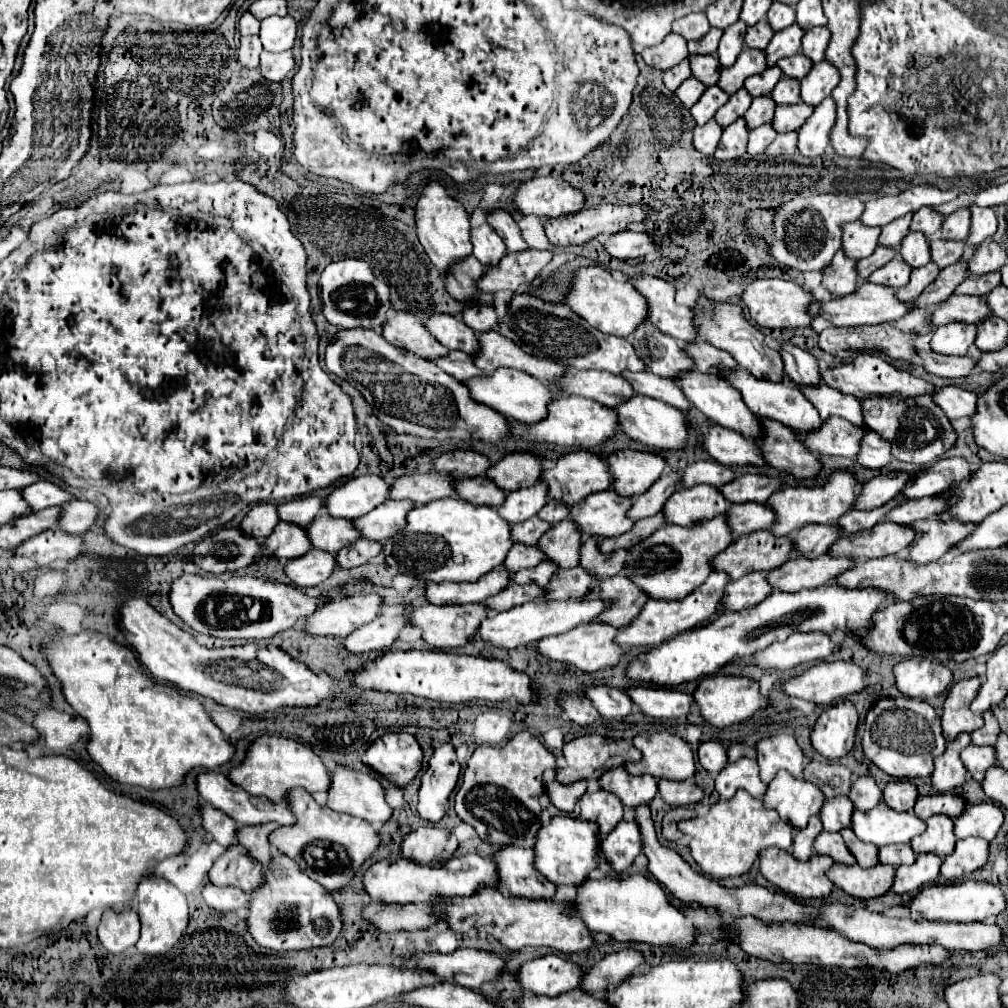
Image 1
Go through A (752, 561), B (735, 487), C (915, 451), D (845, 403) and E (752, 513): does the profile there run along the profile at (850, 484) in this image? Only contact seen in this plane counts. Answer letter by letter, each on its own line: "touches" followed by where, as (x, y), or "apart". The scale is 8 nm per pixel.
A: touches (776, 535)
B: touches (773, 493)
C: apart
D: apart
E: touches (773, 513)

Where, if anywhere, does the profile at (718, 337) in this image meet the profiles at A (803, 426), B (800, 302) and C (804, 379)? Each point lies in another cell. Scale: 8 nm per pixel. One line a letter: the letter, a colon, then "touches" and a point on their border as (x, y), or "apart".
A: touches (757, 377)
B: touches (756, 325)
C: touches (782, 362)

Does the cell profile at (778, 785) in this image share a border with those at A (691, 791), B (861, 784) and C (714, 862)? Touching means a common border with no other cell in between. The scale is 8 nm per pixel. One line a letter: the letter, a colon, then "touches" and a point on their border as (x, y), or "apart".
A: apart
B: apart
C: touches (778, 814)

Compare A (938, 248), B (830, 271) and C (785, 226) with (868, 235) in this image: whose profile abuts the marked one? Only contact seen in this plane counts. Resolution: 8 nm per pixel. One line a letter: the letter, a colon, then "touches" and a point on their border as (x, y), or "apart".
A: apart
B: touches (848, 256)
C: touches (841, 229)

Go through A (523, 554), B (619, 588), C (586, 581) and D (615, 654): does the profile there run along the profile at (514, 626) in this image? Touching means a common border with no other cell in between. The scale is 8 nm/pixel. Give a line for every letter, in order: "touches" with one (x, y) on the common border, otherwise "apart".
A: apart
B: touches (602, 600)
C: touches (562, 599)
D: touches (565, 631)

